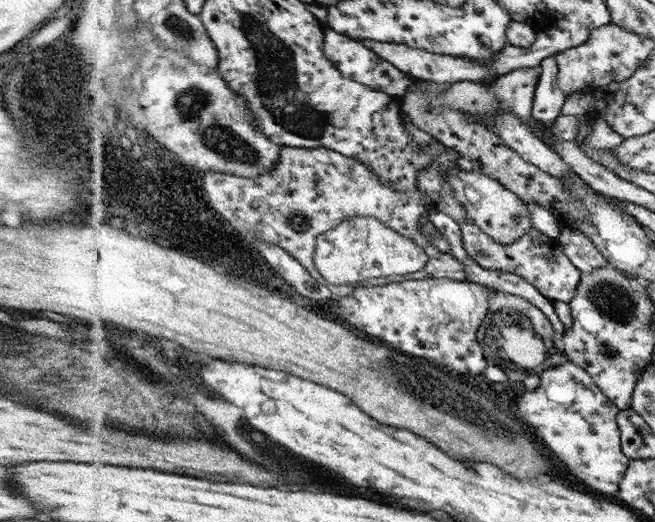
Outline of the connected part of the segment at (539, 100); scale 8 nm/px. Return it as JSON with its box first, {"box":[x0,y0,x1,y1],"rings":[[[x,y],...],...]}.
{"box":[531,56,567,124],"rings":[[[555,56],[543,58],[541,66],[542,77],[539,78],[538,88],[535,90],[534,102],[532,102],[531,116],[543,123],[554,124],[554,119],[562,116],[560,108],[565,103],[567,96],[557,85],[557,62]]]}

